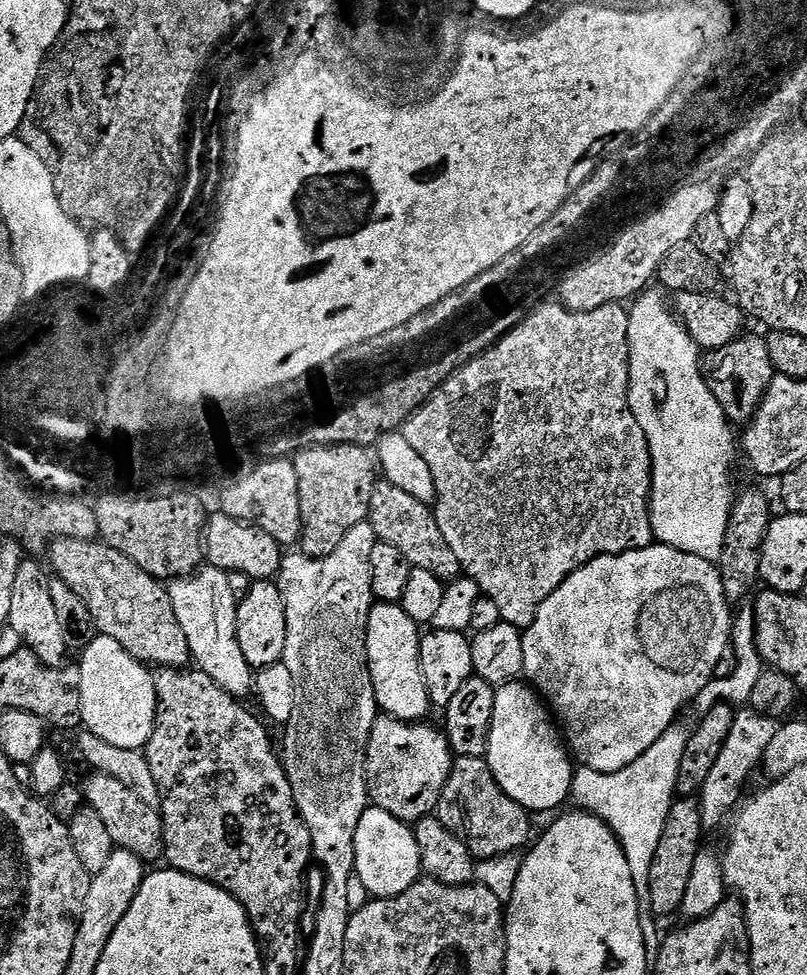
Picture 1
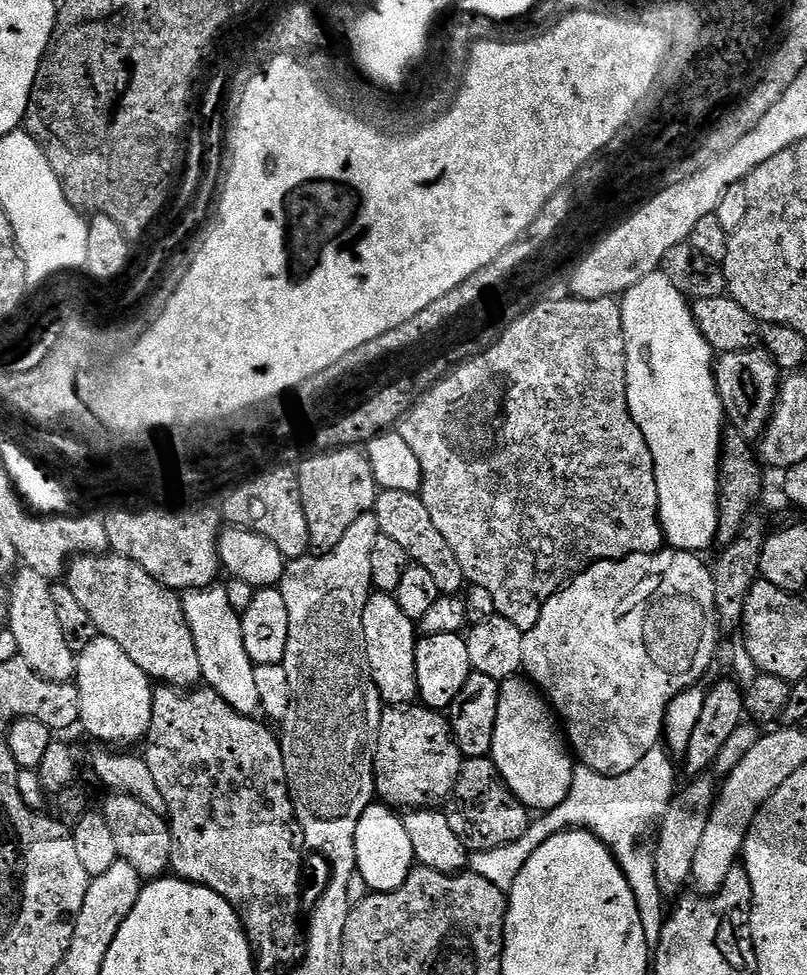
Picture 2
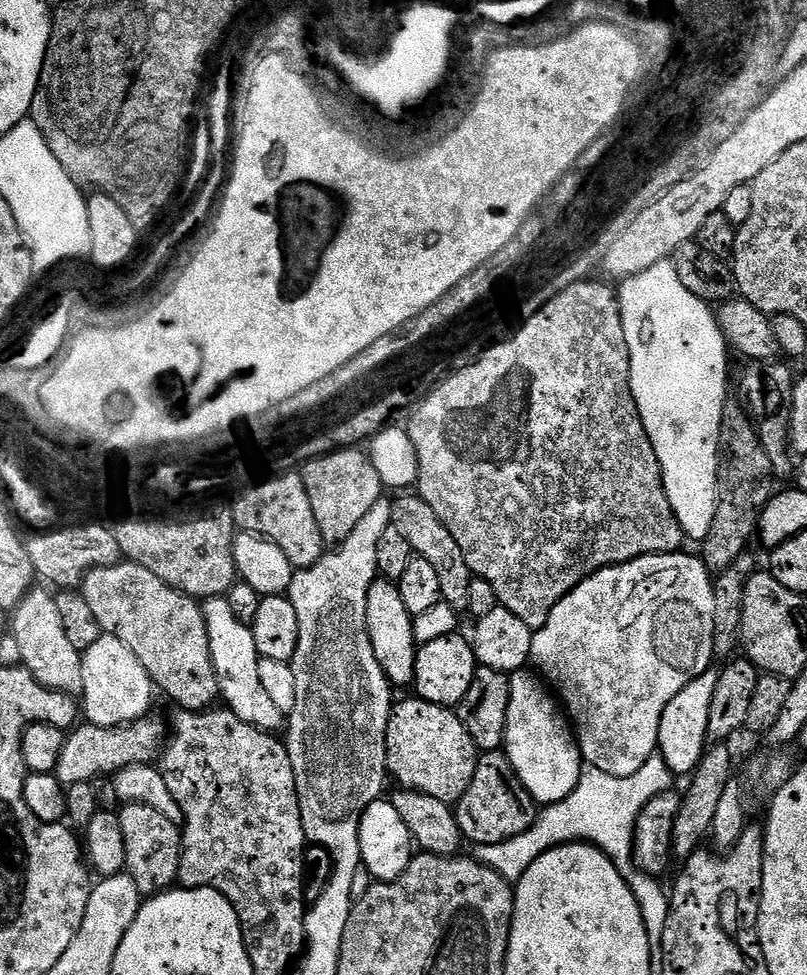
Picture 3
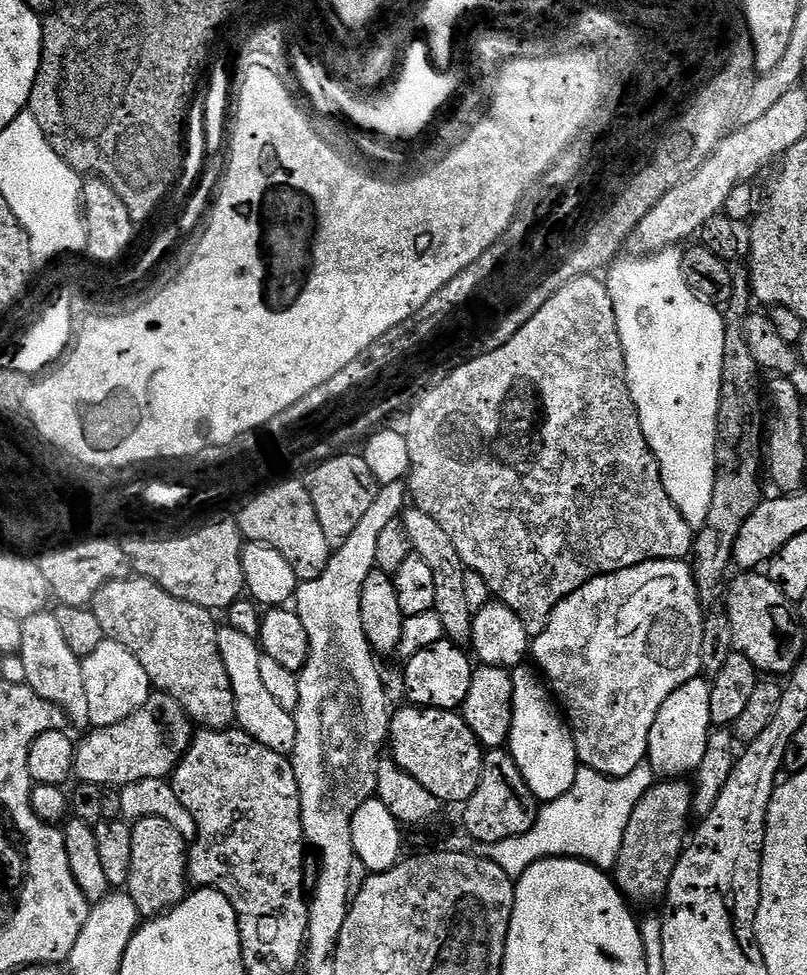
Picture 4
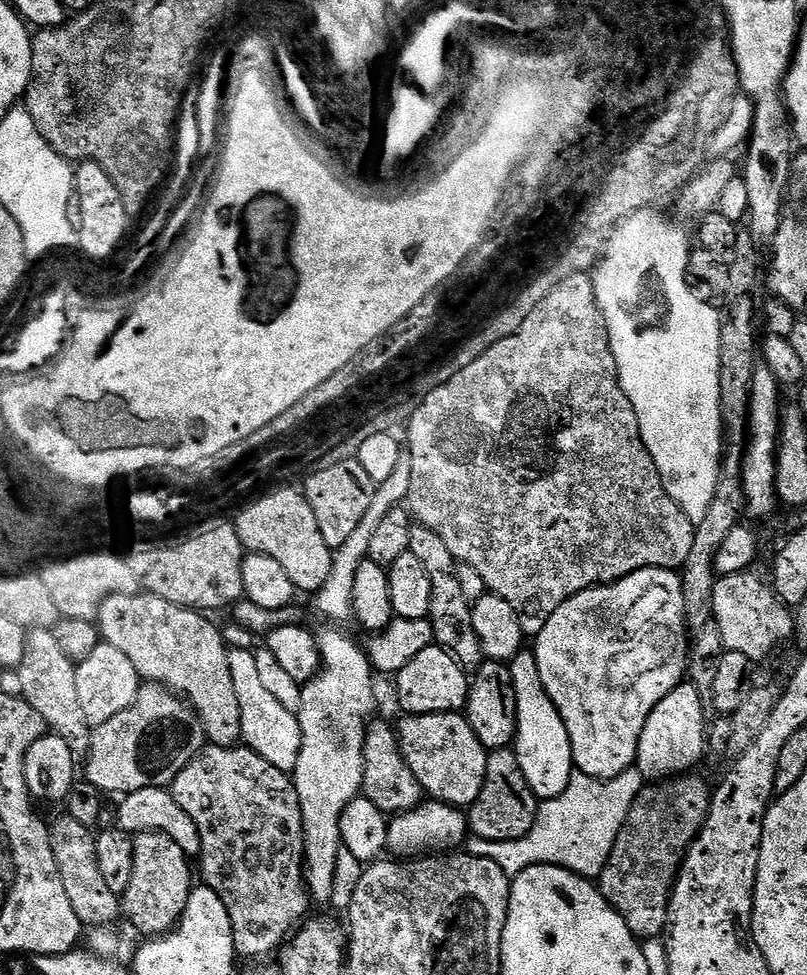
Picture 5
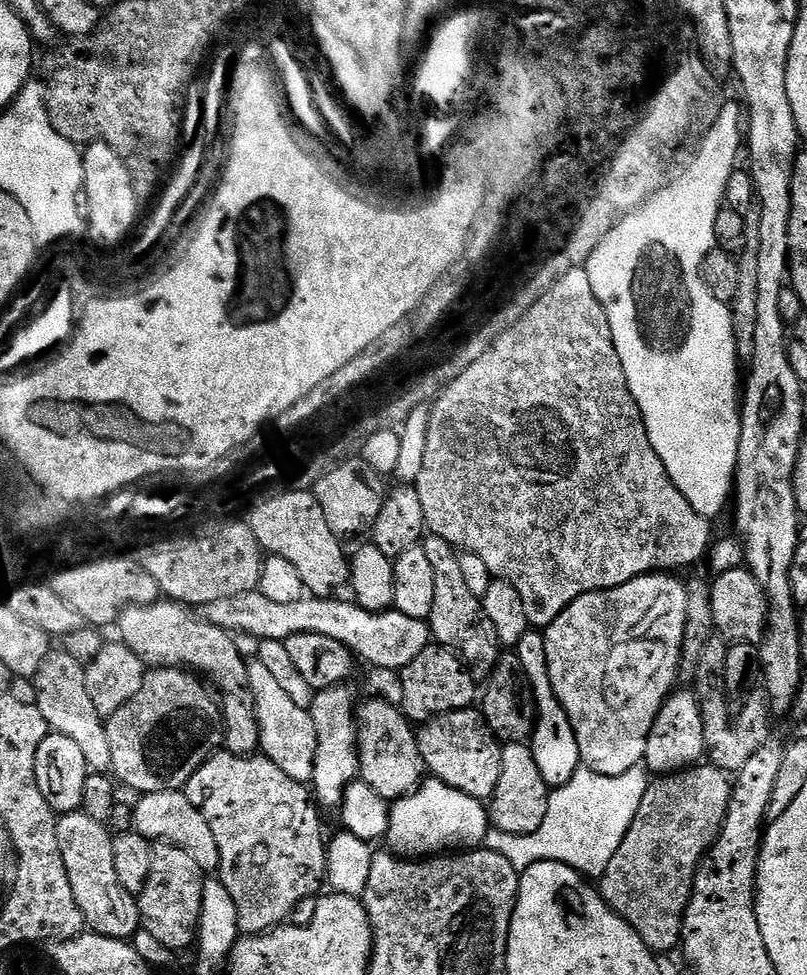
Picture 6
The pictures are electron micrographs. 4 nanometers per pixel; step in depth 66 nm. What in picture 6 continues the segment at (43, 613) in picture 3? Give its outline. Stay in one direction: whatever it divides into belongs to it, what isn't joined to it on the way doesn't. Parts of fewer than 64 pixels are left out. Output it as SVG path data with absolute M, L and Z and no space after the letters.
M53 651L44 657L44 663L39 665L34 677L36 683L34 703L44 721L48 723L49 729L57 736L72 738L84 751L85 759L92 762L95 761L96 748L105 747L104 724L86 694L84 673L85 669L65 652Z

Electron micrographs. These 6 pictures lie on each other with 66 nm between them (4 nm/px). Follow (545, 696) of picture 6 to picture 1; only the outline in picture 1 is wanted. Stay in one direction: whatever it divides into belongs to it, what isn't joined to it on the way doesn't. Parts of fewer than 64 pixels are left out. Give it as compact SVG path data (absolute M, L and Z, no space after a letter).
M513 682L496 688L494 718L490 726L490 742L486 759L498 786L502 786L507 796L514 798L514 802L518 802L532 814L552 811L555 813L557 811L555 808L564 799L567 801L572 791L574 760L565 741L558 735L558 728L553 720L553 713L546 707L545 701L541 699L536 689L527 683Z

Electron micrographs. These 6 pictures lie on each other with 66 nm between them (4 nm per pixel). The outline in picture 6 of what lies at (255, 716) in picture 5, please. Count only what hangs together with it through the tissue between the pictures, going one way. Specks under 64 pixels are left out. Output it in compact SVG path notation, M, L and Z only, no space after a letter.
M258 658L248 664L248 689L251 690L252 701L256 704L256 724L260 728L260 748L263 755L272 760L274 766L278 766L278 770L282 770L282 774L286 774L289 779L299 782L311 781L316 757L316 731L311 711L308 708L299 708L290 698L290 694L286 694L286 690L282 690L282 686L274 682L274 676L270 674L270 670L266 670L266 666L262 666Z

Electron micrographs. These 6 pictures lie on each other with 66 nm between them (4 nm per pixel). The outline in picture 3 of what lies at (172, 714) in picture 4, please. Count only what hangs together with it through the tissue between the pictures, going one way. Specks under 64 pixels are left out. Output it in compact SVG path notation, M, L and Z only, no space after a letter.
M155 714L135 720L133 724L121 724L119 728L99 728L88 724L76 726L64 737L62 752L56 762L55 777L64 786L84 786L87 780L99 776L111 777L126 767L151 765L161 755L166 743L166 724Z

